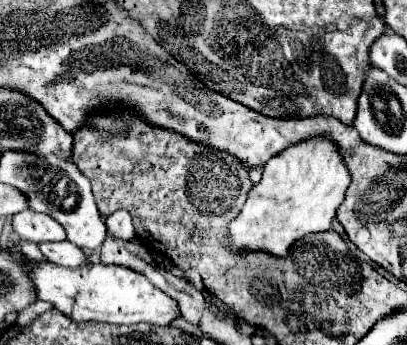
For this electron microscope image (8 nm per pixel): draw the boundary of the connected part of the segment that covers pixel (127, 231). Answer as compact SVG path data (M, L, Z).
M117 210L111 216L107 216L105 226L107 226L107 236L113 236L119 240L133 240L135 238L135 230L133 230L131 216L127 210Z

